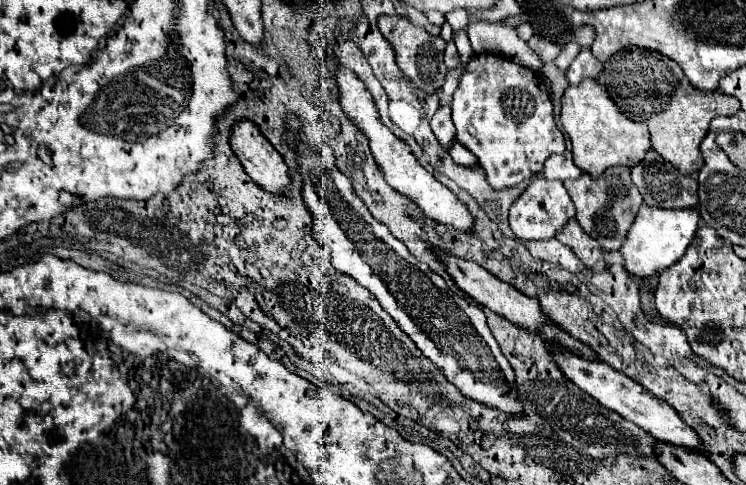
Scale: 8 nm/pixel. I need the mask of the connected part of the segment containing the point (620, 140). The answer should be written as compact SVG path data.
M586 78L576 86L568 86L562 96L562 128L572 140L572 154L578 168L598 176L610 166L622 164L632 166L644 158L644 152L650 148L650 134L644 124L630 120L620 108L612 102L608 90L594 78Z

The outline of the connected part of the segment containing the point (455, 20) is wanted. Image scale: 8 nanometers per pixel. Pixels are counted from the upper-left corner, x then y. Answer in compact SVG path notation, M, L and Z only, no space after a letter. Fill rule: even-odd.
M452 10L444 16L446 16L446 22L450 22L450 26L454 30L462 30L462 28L468 26L468 12L466 10Z

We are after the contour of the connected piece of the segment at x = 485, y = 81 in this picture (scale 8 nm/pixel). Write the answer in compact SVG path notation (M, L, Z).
M500 54L472 56L460 86L454 92L452 120L456 126L456 140L478 158L478 166L484 168L486 180L494 190L506 190L524 180L530 180L544 170L544 160L550 154L562 154L566 150L564 136L552 118L552 102L544 76Z

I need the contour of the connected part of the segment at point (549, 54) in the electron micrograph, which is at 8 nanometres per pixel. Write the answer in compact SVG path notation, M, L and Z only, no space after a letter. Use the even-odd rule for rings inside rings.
M534 35L528 40L528 44L530 44L530 48L532 48L534 52L538 52L538 56L540 56L544 62L555 60L561 51L561 46L547 41L541 36Z

